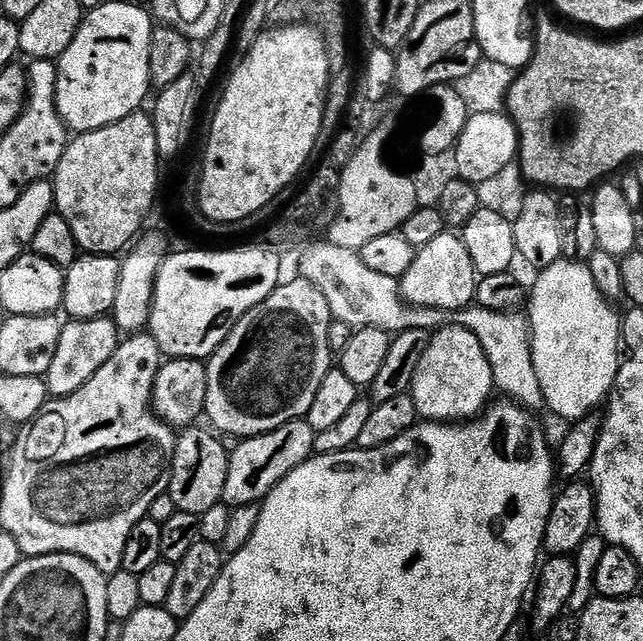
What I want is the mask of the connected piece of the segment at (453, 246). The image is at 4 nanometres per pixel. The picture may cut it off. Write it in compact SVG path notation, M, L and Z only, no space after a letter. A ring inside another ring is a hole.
M445 230L429 244L421 247L413 264L398 280L398 296L404 304L418 307L434 307L438 310L458 312L469 307L476 298L478 277L470 262L470 254L466 254L466 246L459 235L451 236Z

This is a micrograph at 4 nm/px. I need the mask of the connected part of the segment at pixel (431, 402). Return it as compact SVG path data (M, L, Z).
M450 325L437 328L427 337L410 385L410 395L421 421L467 422L493 399L492 392L490 362L470 330Z

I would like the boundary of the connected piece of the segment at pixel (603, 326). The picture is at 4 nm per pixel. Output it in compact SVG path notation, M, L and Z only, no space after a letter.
M561 258L550 266L535 273L536 281L530 284L530 295L526 300L526 323L530 329L532 344L532 362L538 386L544 395L547 411L561 416L569 422L583 421L598 404L603 405L609 399L616 386L616 375L622 359L620 342L621 317L603 295L591 278L587 263L575 259Z

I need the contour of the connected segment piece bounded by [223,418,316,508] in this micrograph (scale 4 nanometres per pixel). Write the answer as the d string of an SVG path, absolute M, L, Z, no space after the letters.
M301 418L286 422L269 432L263 432L261 436L241 439L237 443L240 445L236 449L231 449L228 458L223 503L232 508L241 508L244 504L263 501L277 482L313 455L315 437L316 432L308 424L307 419Z

